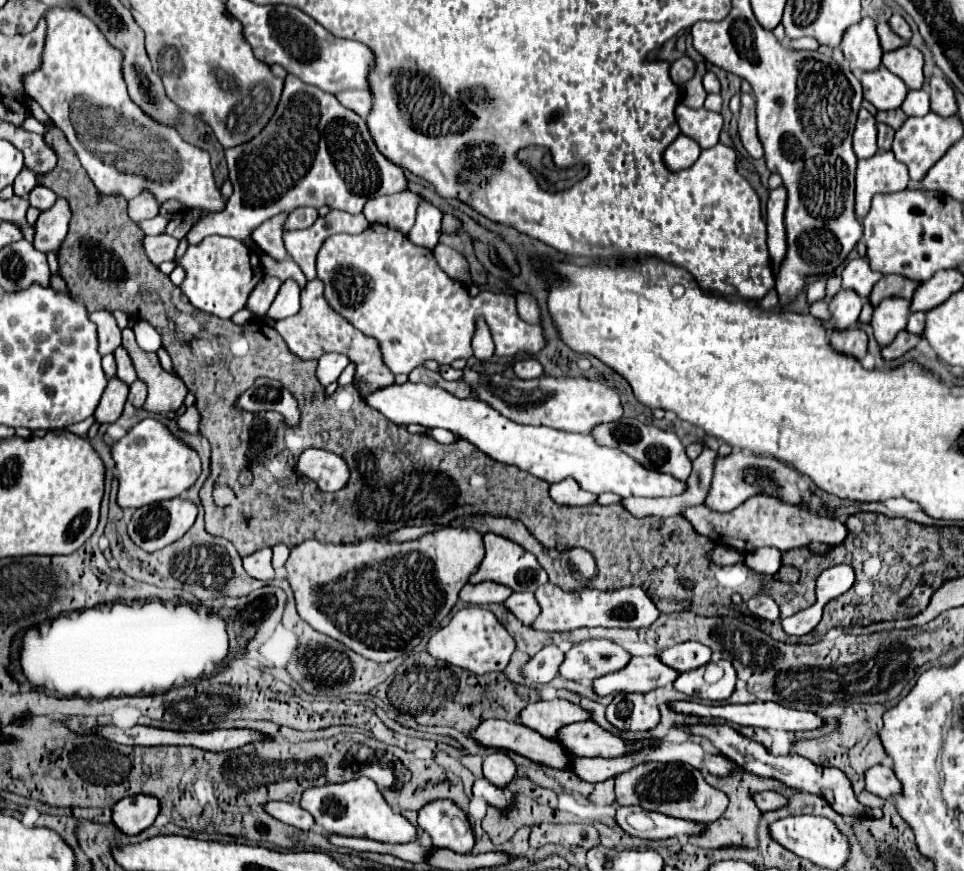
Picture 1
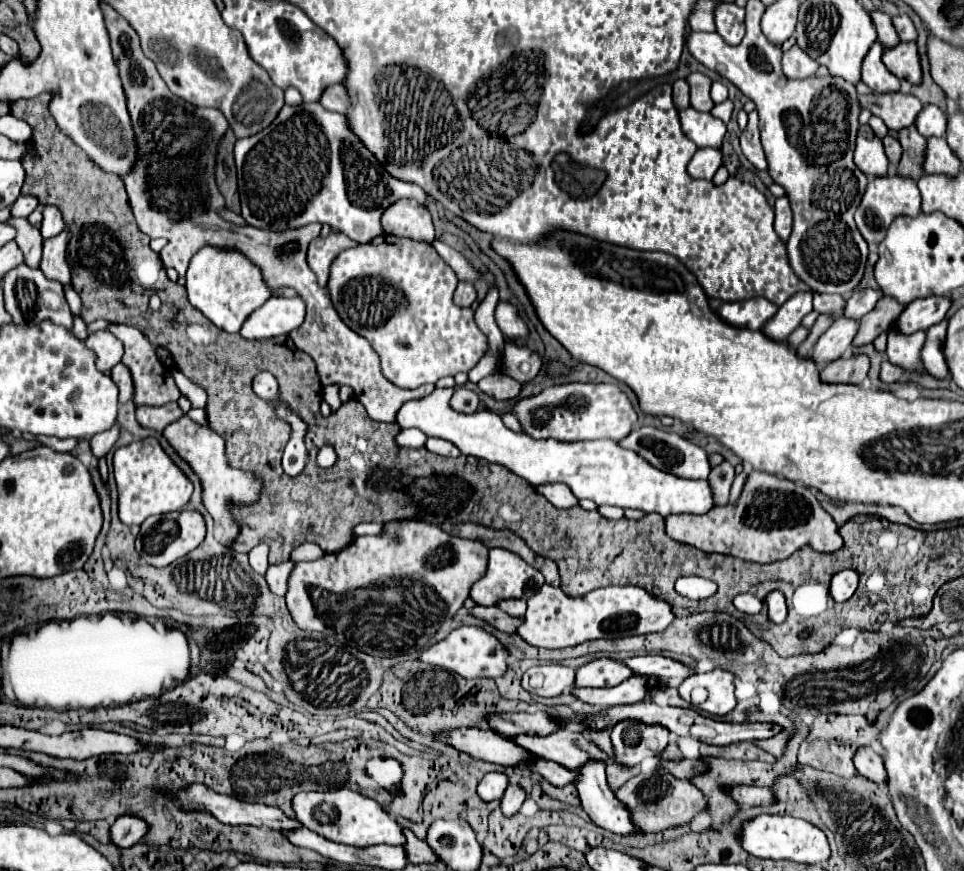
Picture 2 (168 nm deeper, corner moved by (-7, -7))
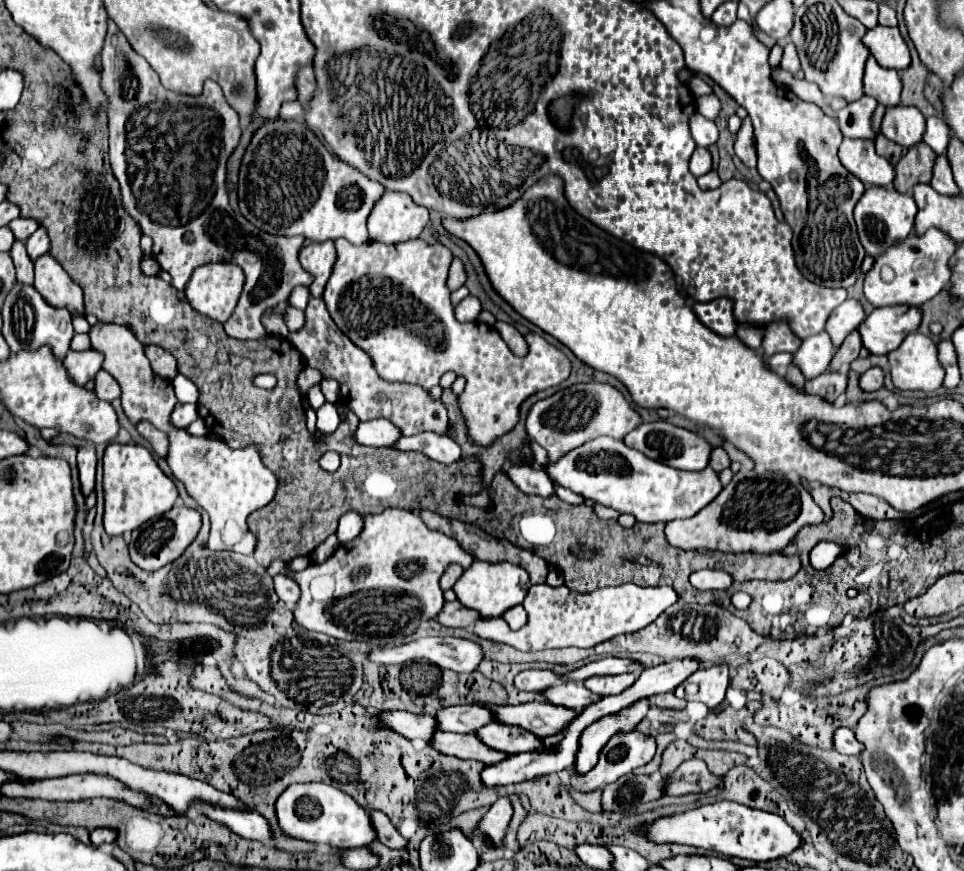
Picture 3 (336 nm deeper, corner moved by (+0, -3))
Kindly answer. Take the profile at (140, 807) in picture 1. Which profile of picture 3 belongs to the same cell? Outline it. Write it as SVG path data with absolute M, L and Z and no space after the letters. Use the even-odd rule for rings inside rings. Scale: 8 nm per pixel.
M94 829L92 833L90 833L90 841L92 841L92 845L102 845L102 843L112 843L116 839L116 833L112 833L110 829Z

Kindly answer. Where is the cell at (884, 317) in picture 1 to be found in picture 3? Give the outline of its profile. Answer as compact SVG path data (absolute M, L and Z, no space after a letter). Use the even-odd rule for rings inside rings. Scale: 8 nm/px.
M914 331L888 355L892 383L900 391L936 391L944 383L944 367L938 361L936 343Z

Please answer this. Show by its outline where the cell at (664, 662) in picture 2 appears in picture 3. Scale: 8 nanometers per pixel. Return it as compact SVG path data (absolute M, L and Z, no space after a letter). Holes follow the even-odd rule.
M604 657L600 661L592 661L582 665L580 669L574 669L566 675L562 675L562 681L574 681L574 683L584 683L588 677L602 677L602 675L620 675L620 673L634 673L640 671L642 667L630 659L620 659L620 657Z

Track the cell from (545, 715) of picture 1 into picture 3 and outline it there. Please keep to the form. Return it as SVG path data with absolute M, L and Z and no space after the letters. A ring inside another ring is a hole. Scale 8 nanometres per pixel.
M456 705L436 711L434 719L438 731L474 733L480 729L480 725L488 725L488 721L492 721L492 713L478 705Z

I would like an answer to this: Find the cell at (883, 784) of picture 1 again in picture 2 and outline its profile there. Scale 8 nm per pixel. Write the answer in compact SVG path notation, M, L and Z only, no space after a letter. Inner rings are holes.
M871 747L859 749L859 753L855 755L855 769L859 771L859 775L867 777L869 781L877 785L887 785L887 773L885 773L883 759L877 753L873 753Z

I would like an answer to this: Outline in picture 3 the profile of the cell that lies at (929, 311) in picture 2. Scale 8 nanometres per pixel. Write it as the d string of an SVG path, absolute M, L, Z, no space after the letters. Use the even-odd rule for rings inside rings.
M874 309L858 327L862 345L872 355L886 355L894 351L908 333L920 325L920 309Z

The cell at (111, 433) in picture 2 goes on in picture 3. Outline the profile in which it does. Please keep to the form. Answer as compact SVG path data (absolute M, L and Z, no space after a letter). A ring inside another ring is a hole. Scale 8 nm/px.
M80 449L78 451L78 471L80 471L82 495L88 497L94 491L94 475L96 475L96 453L94 453L94 449Z

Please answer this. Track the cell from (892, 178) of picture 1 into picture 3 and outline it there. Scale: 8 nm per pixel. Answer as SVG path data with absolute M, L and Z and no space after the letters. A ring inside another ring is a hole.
M868 187L862 199L858 201L854 209L854 219L858 225L858 237L862 247L870 257L880 257L886 249L894 247L896 243L904 241L912 229L914 229L914 217L916 217L916 203L912 195L898 193L896 189L876 189Z

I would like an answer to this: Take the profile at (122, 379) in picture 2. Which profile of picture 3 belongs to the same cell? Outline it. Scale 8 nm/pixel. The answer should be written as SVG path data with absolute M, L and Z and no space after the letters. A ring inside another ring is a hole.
M98 371L94 377L94 393L102 401L114 401L120 397L120 387L118 387L116 379L110 377L110 373Z

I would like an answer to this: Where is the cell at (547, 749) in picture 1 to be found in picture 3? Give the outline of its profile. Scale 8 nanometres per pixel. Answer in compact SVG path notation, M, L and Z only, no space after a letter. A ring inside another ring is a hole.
M386 711L380 713L380 727L386 727L390 731L396 731L398 735L404 735L406 739L422 739L428 743L428 737L436 731L436 723L430 715L416 715L408 711Z

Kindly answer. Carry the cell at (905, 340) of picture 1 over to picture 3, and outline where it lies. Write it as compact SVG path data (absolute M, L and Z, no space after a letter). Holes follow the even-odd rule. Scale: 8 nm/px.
M872 367L860 375L860 389L862 391L876 391L884 385L884 373L880 367Z

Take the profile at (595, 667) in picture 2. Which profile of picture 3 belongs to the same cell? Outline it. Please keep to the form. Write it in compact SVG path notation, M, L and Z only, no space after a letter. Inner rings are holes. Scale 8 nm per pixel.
M624 673L624 675L612 675L612 677L590 677L584 681L584 687L590 689L596 695L618 695L624 689L632 687L632 683L638 679L640 673Z

